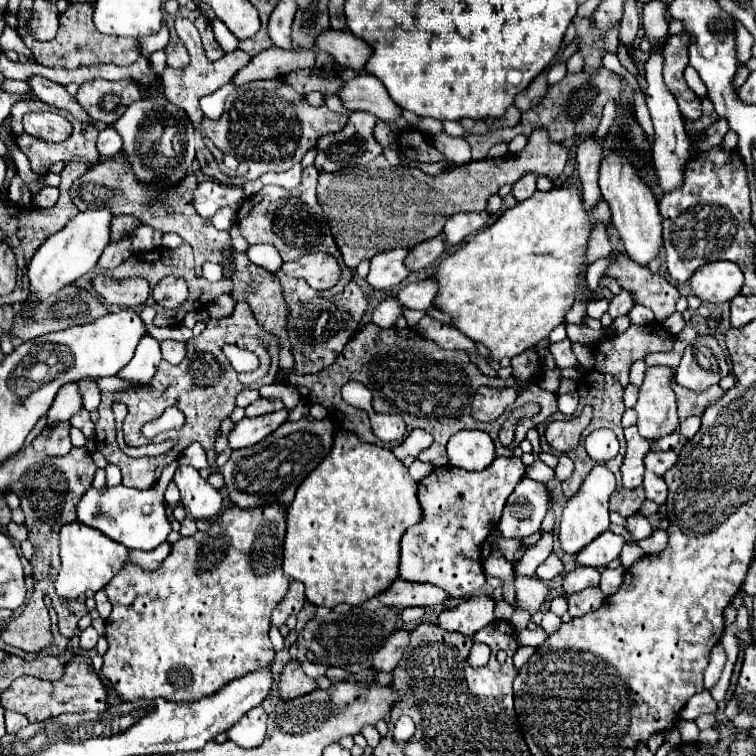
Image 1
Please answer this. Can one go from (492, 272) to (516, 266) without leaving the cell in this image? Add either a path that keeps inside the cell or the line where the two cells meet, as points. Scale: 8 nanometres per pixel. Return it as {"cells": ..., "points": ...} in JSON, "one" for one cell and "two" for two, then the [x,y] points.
{"cells":"one","points":[[504,272]]}

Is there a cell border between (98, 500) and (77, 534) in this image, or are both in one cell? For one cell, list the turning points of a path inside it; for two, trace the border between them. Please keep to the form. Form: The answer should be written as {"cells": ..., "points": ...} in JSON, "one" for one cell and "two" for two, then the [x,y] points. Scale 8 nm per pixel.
{"cells":"two","points":[[77,521],[87,525],[89,528],[97,529],[97,532],[102,532],[106,537],[116,541],[117,544],[124,545],[125,548],[131,550]]}

